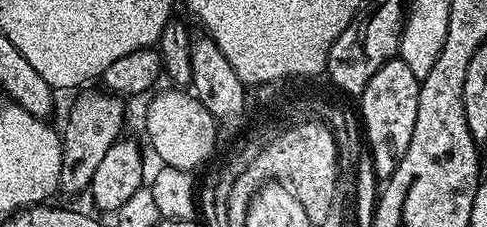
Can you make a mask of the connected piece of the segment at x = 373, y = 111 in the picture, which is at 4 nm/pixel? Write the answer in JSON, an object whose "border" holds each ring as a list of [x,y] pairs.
{"border":[[[399,57],[386,61],[374,77],[366,85],[366,89],[359,95],[360,115],[364,118],[362,122],[362,135],[366,140],[366,147],[372,150],[372,167],[376,170],[376,175],[380,181],[386,181],[398,169],[406,149],[410,145],[410,137],[414,137],[414,121],[418,117],[418,93],[420,92],[420,80],[410,73],[410,65],[402,61]]]}

